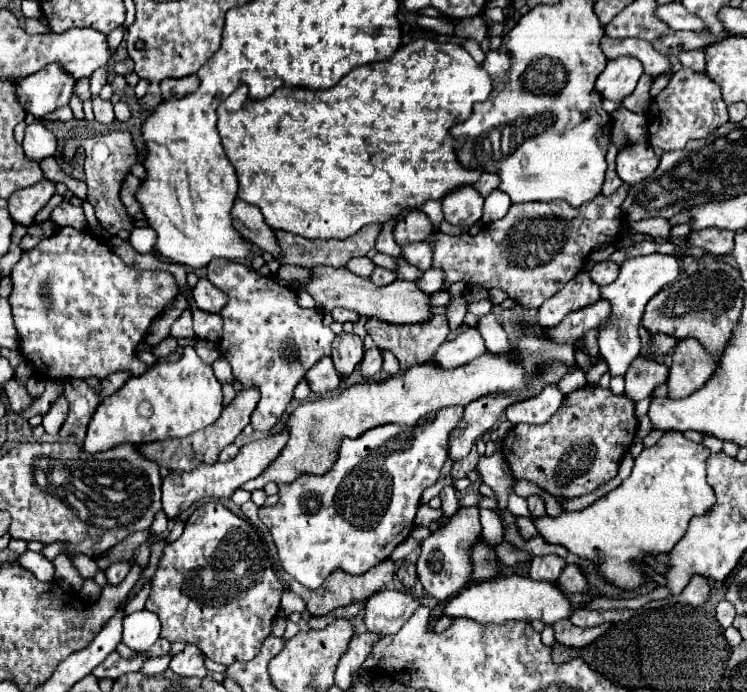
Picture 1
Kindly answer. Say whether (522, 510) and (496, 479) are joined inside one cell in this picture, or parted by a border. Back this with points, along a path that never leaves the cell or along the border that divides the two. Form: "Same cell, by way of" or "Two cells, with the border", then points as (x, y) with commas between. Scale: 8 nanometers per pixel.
Two cells, with the border (507, 509), (510, 489), (514, 487)

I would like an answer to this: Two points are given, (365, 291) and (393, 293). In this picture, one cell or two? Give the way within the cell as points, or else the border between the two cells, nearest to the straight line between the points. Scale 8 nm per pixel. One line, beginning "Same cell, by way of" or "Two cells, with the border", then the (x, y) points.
Same cell, by way of (379, 291)

